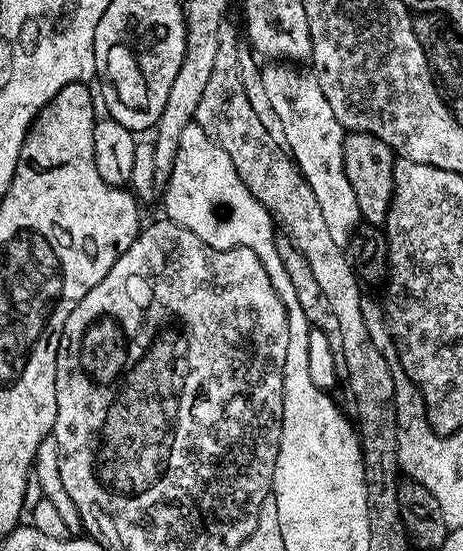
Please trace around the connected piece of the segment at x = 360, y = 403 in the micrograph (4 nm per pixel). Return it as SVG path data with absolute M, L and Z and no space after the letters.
M227 21L220 25L220 46L216 52L212 77L204 89L204 97L200 97L200 105L196 105L194 122L202 126L204 133L208 133L211 141L224 149L228 157L232 157L240 181L244 181L256 201L260 201L269 211L271 220L281 230L282 227L286 230L283 231L285 238L291 239L296 249L304 253L304 261L308 261L312 277L316 279L316 285L320 285L320 293L328 297L332 313L336 313L336 322L340 324L340 341L344 341L344 378L350 386L354 407L358 410L356 430L358 441L362 444L364 477L370 481L374 479L374 471L397 472L398 418L394 400L394 368L388 365L384 353L376 349L372 337L368 337L368 325L364 325L364 313L360 313L363 288L347 252L336 241L332 241L332 233L328 233L328 225L324 222L324 213L320 213L320 201L316 201L316 193L312 193L287 148L268 137L268 129L260 125L260 117L256 117L252 105L248 105L237 56L240 31L232 23Z

